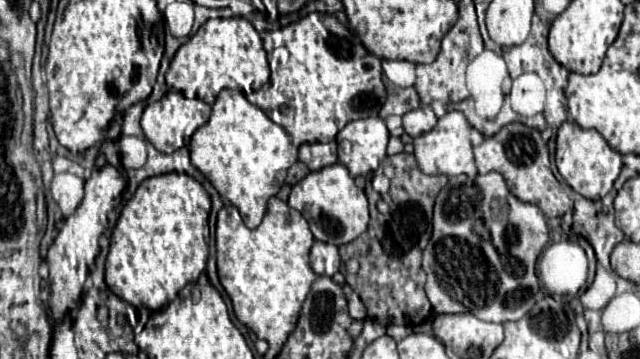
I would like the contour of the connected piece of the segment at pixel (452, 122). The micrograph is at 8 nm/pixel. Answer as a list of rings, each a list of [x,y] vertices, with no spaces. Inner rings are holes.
[[[449,111],[445,113],[437,125],[415,137],[413,141],[413,147],[415,147],[415,159],[419,163],[419,167],[423,169],[423,173],[427,175],[469,175],[469,177],[475,177],[477,175],[477,167],[475,167],[475,159],[473,159],[473,151],[471,151],[471,139],[469,139],[469,131],[471,131],[471,125],[467,121],[467,117],[459,111]]]

